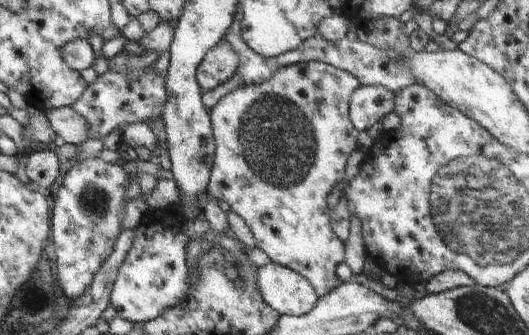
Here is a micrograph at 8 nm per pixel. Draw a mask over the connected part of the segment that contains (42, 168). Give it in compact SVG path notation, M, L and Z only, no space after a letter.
M52 150L32 151L27 159L26 173L43 189L51 187L59 175L59 159Z

